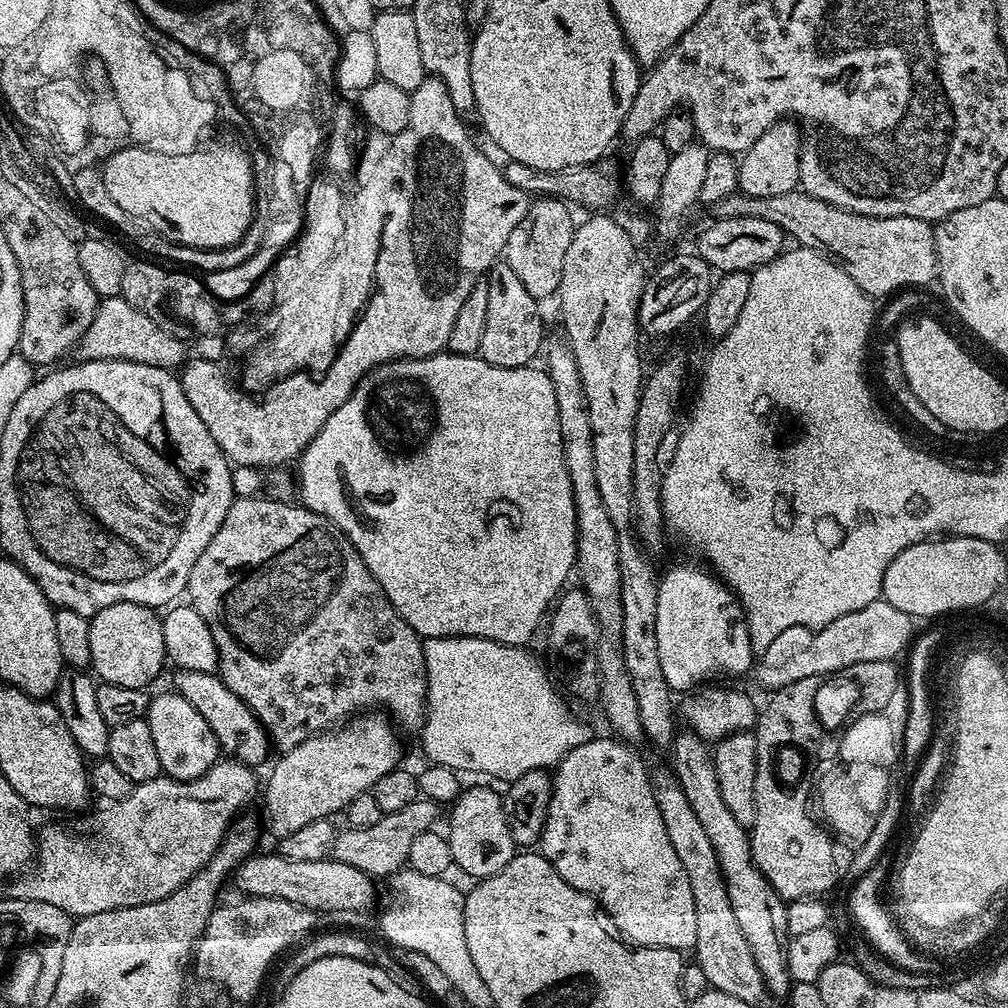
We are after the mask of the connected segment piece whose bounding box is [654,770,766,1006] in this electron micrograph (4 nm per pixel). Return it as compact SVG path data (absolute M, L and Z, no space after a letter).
M671 771L655 773L654 787L658 814L662 814L662 824L666 826L666 834L686 869L686 878L690 878L690 890L694 894L694 914L698 917L694 962L702 966L709 985L715 991L730 994L730 998L742 998L742 1002L756 1006L766 997L764 979L758 970L758 962L754 962L750 942L746 942L746 934L742 934L738 918L734 918L734 908L730 906L728 887L724 885L724 875L714 846L702 822L698 822L698 814L694 814L690 802L686 802L686 794L682 794L682 786Z

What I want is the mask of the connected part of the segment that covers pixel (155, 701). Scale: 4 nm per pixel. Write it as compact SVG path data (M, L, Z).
M173 690L160 695L153 695L148 701L146 717L150 726L150 734L154 734L154 747L158 750L158 762L161 773L175 780L193 780L206 770L216 765L222 753L218 738L214 738L214 730L210 730L206 718L186 702L179 692Z

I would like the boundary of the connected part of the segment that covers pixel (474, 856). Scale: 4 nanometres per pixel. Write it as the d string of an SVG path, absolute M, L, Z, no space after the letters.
M484 784L465 787L450 806L446 835L452 863L471 878L483 878L498 874L517 855L518 845L510 834L508 813L504 811L504 796Z

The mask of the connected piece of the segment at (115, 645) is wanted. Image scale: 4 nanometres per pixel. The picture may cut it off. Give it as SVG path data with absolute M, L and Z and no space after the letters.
M123 600L114 606L106 606L98 610L98 614L90 619L90 654L92 655L91 671L103 683L147 689L152 680L166 668L161 613L155 608L138 604L135 600Z

